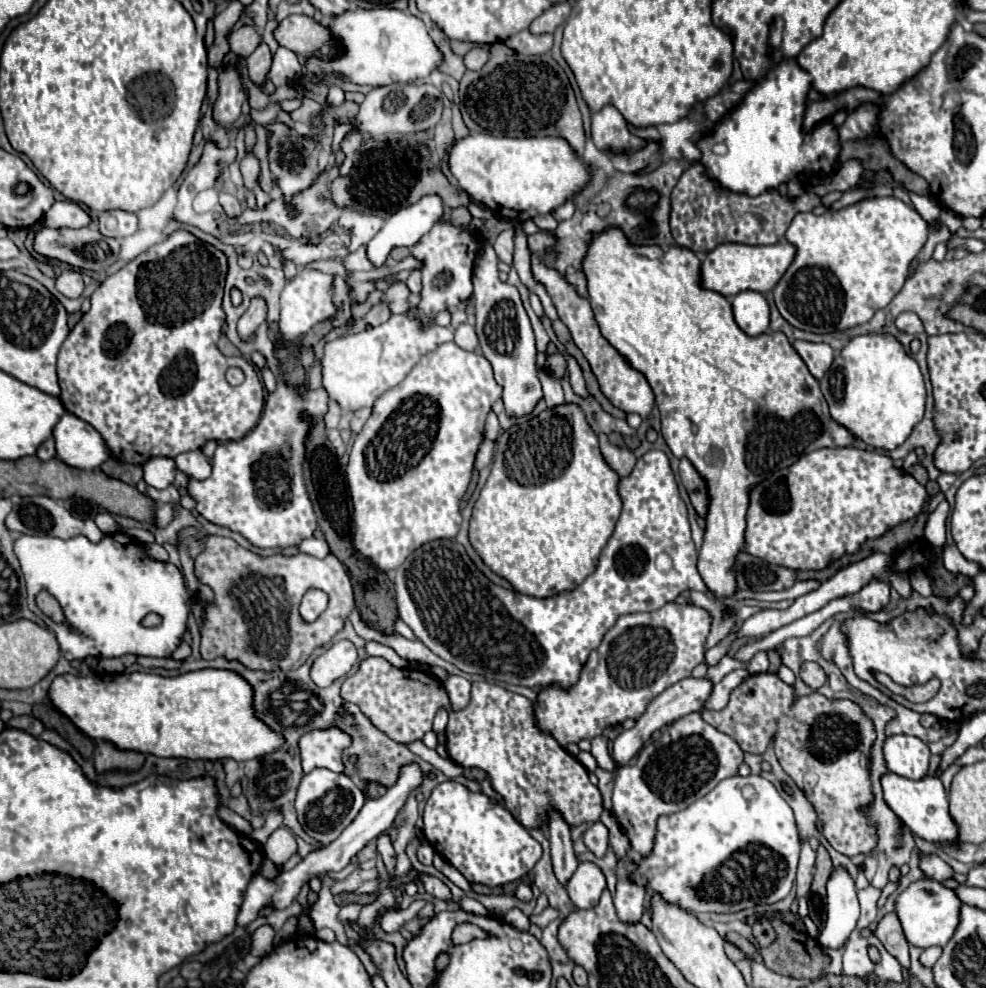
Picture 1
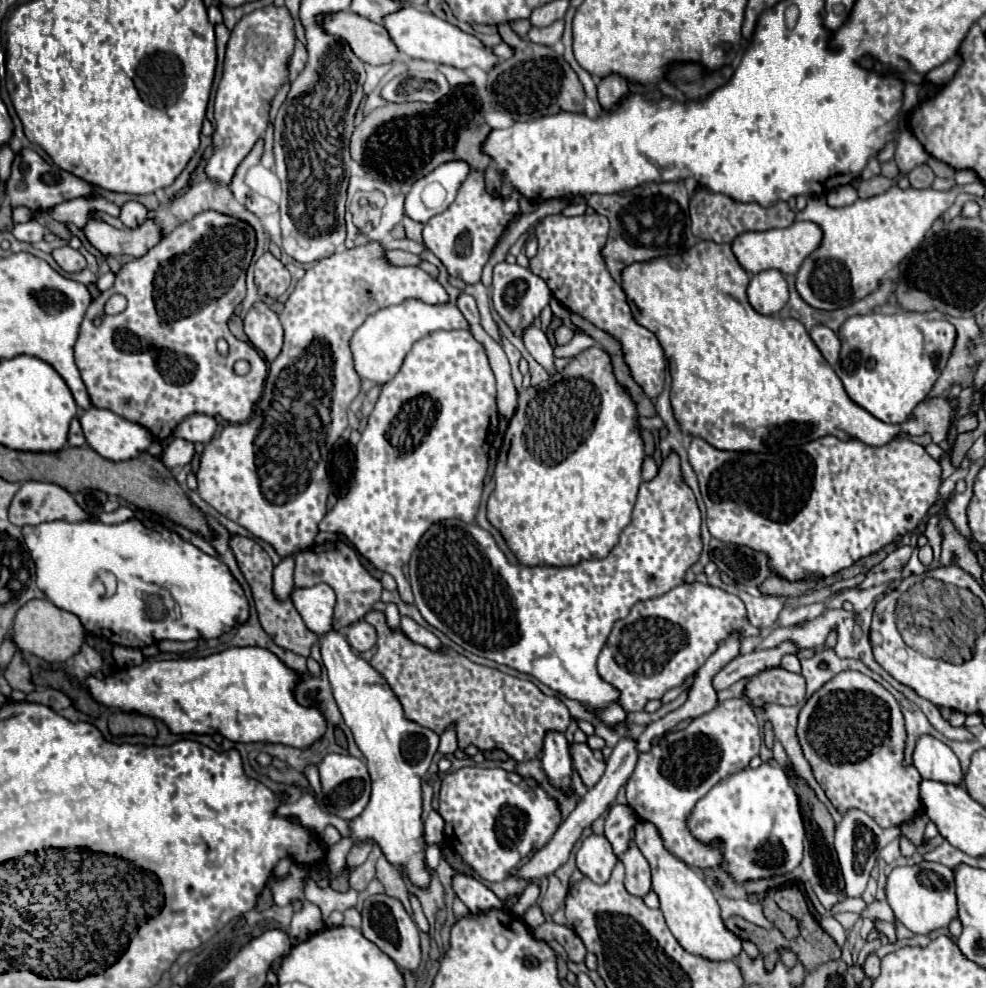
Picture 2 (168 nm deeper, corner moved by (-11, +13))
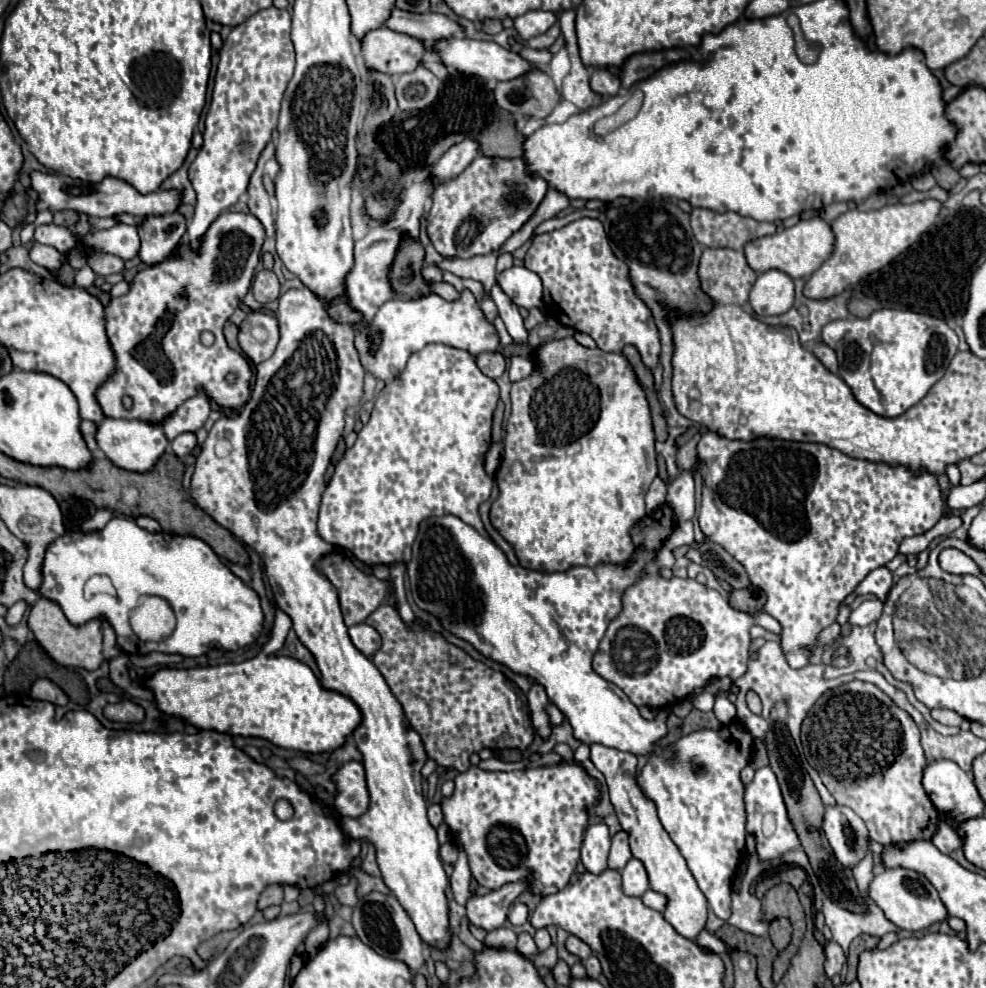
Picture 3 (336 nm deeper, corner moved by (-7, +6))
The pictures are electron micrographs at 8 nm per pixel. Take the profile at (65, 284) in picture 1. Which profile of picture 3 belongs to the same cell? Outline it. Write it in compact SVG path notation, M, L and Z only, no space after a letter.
M33 244L29 256L33 262L37 262L39 266L43 266L47 270L59 270L65 262L65 254L61 254L59 250L55 250L51 246L43 246L43 244Z

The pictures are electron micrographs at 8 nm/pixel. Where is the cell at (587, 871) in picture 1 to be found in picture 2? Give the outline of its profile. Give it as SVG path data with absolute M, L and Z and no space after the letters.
M589 835L577 851L577 867L593 883L601 885L609 881L617 857L605 835Z

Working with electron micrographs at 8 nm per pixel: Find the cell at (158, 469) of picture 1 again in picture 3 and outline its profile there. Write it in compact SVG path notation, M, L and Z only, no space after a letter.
M185 432L185 434L181 434L181 436L177 436L173 442L171 442L171 450L173 450L173 454L177 456L177 458L185 458L187 454L191 454L191 450L195 448L195 434L191 434L191 432Z

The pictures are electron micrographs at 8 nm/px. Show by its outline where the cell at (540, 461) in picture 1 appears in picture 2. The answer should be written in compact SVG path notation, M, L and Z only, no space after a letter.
M599 345L589 347L589 349L581 351L579 355L575 355L563 371L551 375L547 381L543 381L535 387L519 389L519 403L517 403L517 409L515 409L515 413L509 421L509 427L505 431L503 447L499 451L499 459L497 459L497 467L495 467L495 483L497 485L487 501L489 523L501 531L501 535L505 537L509 549L515 553L519 563L523 563L523 565L541 563L541 565L553 565L553 567L567 567L567 565L577 565L579 561L585 561L585 559L601 559L601 557L609 555L609 551L617 545L621 531L631 521L637 491L643 481L641 469L643 469L643 459L645 459L645 445L643 445L643 437L641 437L637 419L639 419L639 415L637 415L635 401L631 399L627 389L617 383L617 379L613 375L611 357Z

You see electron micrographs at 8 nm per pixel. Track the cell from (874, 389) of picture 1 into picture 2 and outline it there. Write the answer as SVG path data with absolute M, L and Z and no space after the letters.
M923 313L853 315L841 325L837 335L841 341L841 357L839 363L833 367L835 373L843 381L847 395L885 423L903 423L905 419L909 419L917 403L921 403L931 393L931 387L941 375L943 365L947 365L957 339L957 331L949 321L927 319Z

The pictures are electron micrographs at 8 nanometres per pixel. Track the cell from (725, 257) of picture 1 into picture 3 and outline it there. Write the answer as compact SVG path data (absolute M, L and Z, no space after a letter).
M813 216L813 218L801 220L795 226L785 228L773 236L763 236L763 238L747 242L743 248L743 254L745 254L747 264L757 274L767 272L767 270L781 270L791 278L805 278L805 276L811 276L831 256L833 242L835 242L835 238L833 238L831 226L823 218Z

